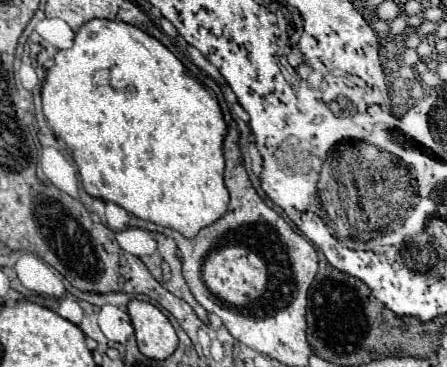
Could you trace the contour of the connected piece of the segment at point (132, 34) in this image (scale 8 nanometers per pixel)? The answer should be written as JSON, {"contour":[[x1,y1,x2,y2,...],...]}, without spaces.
{"contour":[[100,18,86,22,76,32,74,46,68,50,58,50,58,54,54,56,54,66,46,70,46,80,42,84,42,108,44,108,46,120,50,122,52,132,68,146,68,150,70,150,76,166,78,166,82,186,90,196,102,198,104,202,114,202,114,204,122,206,126,212,134,214,136,218,160,224,164,228,178,230,186,238,194,238,202,228,214,224,218,218,222,218,226,214,228,202,230,202,228,190,224,188,224,180,222,180,222,174,224,174,222,142,226,136,226,122,224,122,224,116,220,112,220,106,218,106,216,98,213,98,202,83,196,82,191,75,184,72,182,62,164,44,160,44,156,38,148,36,140,28,126,24,126,22,100,20]]}

